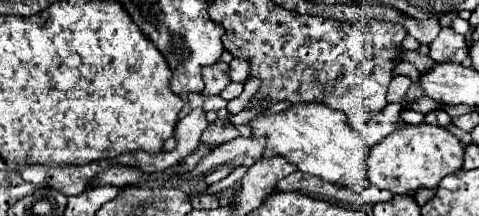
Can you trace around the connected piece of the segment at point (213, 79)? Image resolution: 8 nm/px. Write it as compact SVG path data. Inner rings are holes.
M213 63L209 67L203 67L203 71L201 71L203 83L205 83L205 87L201 91L203 95L219 95L221 93L221 89L231 81L227 77L227 67L229 65L225 65L225 63Z

